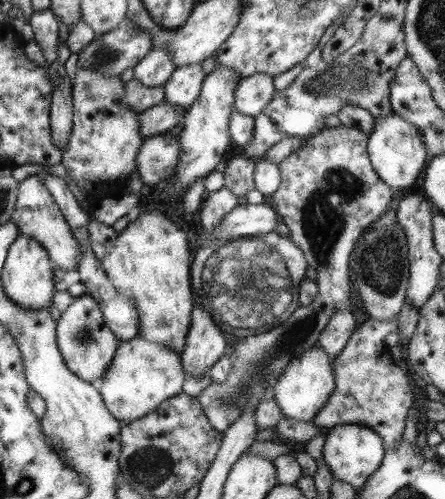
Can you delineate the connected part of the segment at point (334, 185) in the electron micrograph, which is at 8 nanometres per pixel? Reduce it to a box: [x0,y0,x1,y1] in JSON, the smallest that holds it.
[197,125,397,433]

